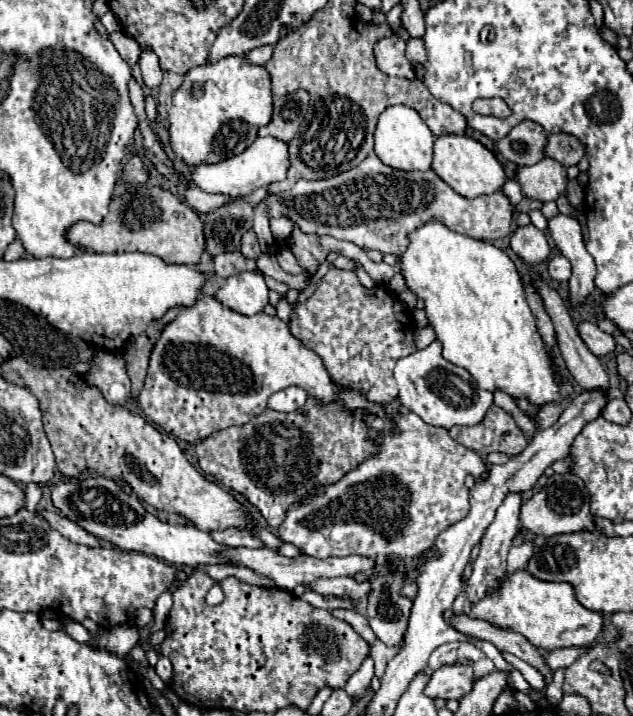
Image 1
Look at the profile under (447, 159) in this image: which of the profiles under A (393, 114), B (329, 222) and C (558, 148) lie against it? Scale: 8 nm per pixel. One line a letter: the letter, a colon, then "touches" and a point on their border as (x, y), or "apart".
A: touches (432, 152)
B: touches (458, 192)
C: apart

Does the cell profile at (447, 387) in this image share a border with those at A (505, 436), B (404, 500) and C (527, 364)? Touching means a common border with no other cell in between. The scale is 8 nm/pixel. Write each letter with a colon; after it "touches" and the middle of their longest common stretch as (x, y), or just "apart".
A: touches (474, 424)
B: touches (428, 422)
C: touches (463, 368)

